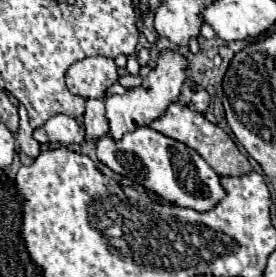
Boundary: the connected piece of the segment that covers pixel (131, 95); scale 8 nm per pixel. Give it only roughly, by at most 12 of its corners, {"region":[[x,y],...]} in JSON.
{"region":[[168,50],[142,86],[106,98],[110,134],[148,126],[178,98],[188,62]]}

